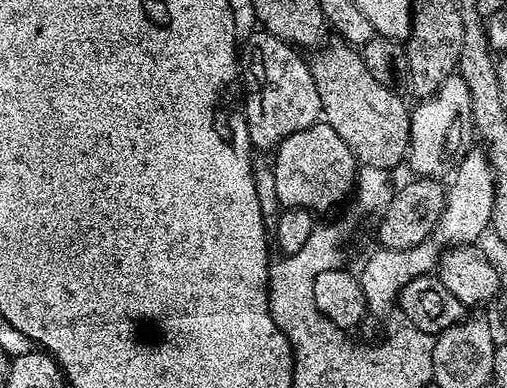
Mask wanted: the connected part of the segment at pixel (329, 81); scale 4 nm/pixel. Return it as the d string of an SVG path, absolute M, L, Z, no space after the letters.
M334 42L331 48L323 47L315 51L314 57L309 57L310 73L316 82L316 94L320 94L320 106L322 107L322 120L336 134L348 150L358 159L359 165L380 166L381 168L397 169L398 163L407 159L410 150L410 114L411 109L406 108L404 101L398 97L399 93L392 88L380 86L372 74L368 74L368 66L364 66L361 51L357 47L345 42Z

